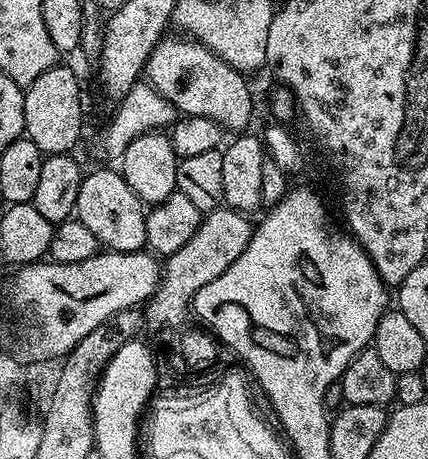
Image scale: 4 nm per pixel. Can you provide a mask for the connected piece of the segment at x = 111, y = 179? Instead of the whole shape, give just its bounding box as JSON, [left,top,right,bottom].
[75,168,148,253]

